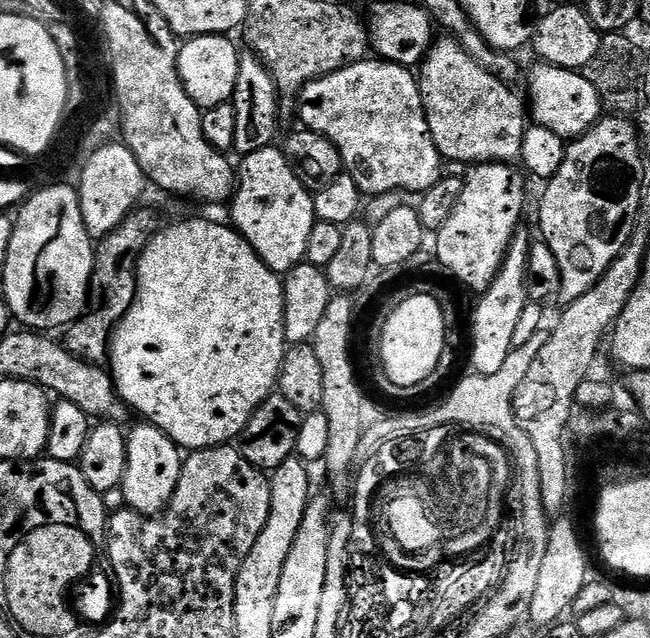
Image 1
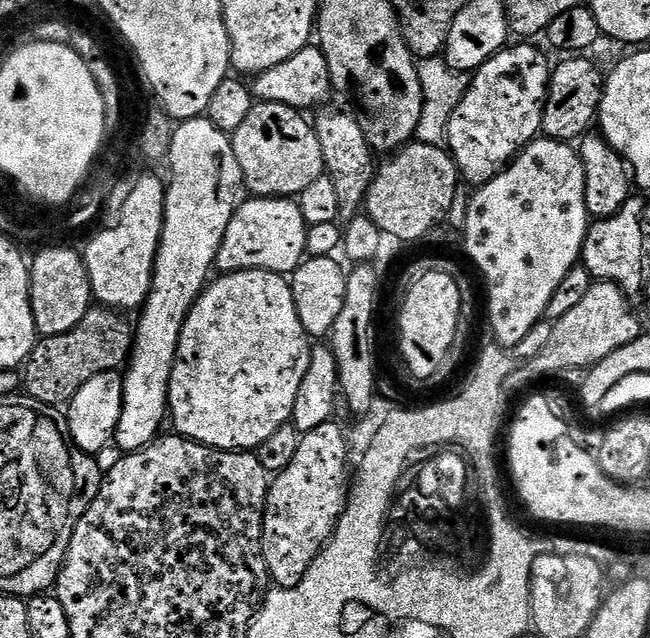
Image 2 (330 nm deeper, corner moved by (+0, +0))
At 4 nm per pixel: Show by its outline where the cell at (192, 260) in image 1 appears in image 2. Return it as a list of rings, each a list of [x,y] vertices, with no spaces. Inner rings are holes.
[[[242,270],[241,272],[226,272],[217,275],[200,293],[194,302],[186,322],[182,326],[182,334],[176,351],[176,361],[170,374],[168,383],[168,411],[170,413],[170,424],[177,433],[186,440],[194,440],[197,444],[204,444],[207,448],[221,448],[224,452],[239,452],[241,450],[255,450],[260,447],[278,426],[289,423],[294,410],[294,398],[298,398],[298,386],[302,386],[302,378],[312,361],[313,345],[310,337],[298,318],[298,310],[294,306],[294,294],[292,285],[281,273],[258,270]]]

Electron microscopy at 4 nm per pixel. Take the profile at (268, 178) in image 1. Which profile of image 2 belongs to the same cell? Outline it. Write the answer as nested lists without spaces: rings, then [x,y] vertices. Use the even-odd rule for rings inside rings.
[[[257,196],[241,203],[226,226],[222,246],[216,255],[215,267],[221,273],[242,270],[266,270],[291,274],[306,256],[306,234],[309,225],[302,218],[299,203],[292,198]]]

